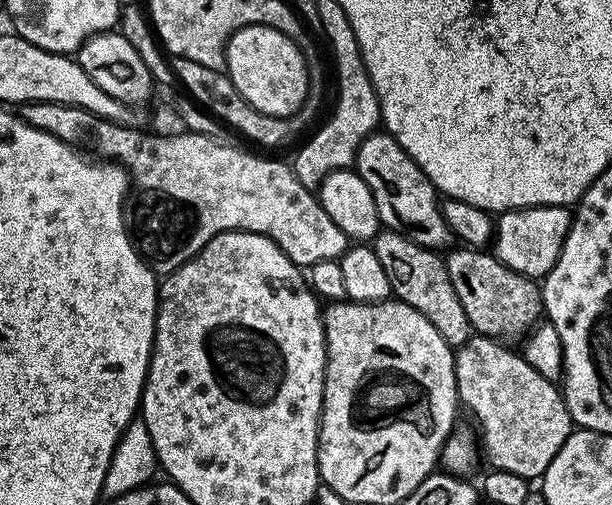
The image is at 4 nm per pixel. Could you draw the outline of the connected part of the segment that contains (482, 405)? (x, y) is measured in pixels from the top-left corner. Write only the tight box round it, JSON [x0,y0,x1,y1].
[455,334,573,478]

